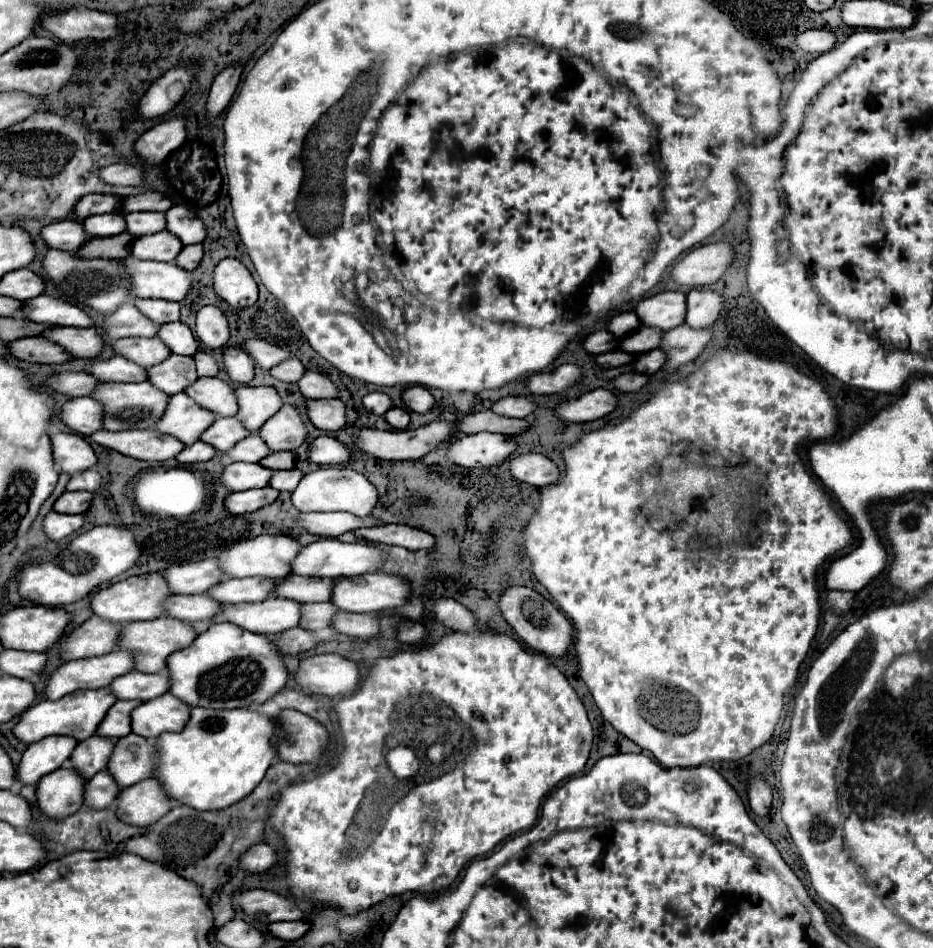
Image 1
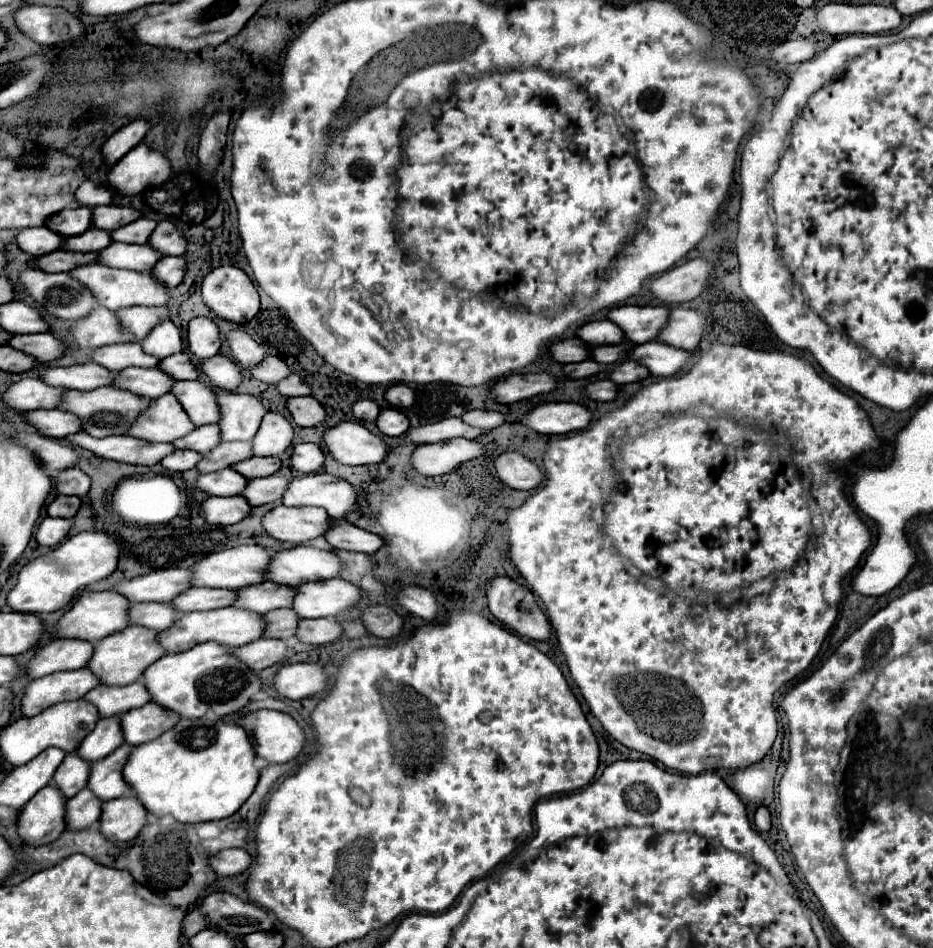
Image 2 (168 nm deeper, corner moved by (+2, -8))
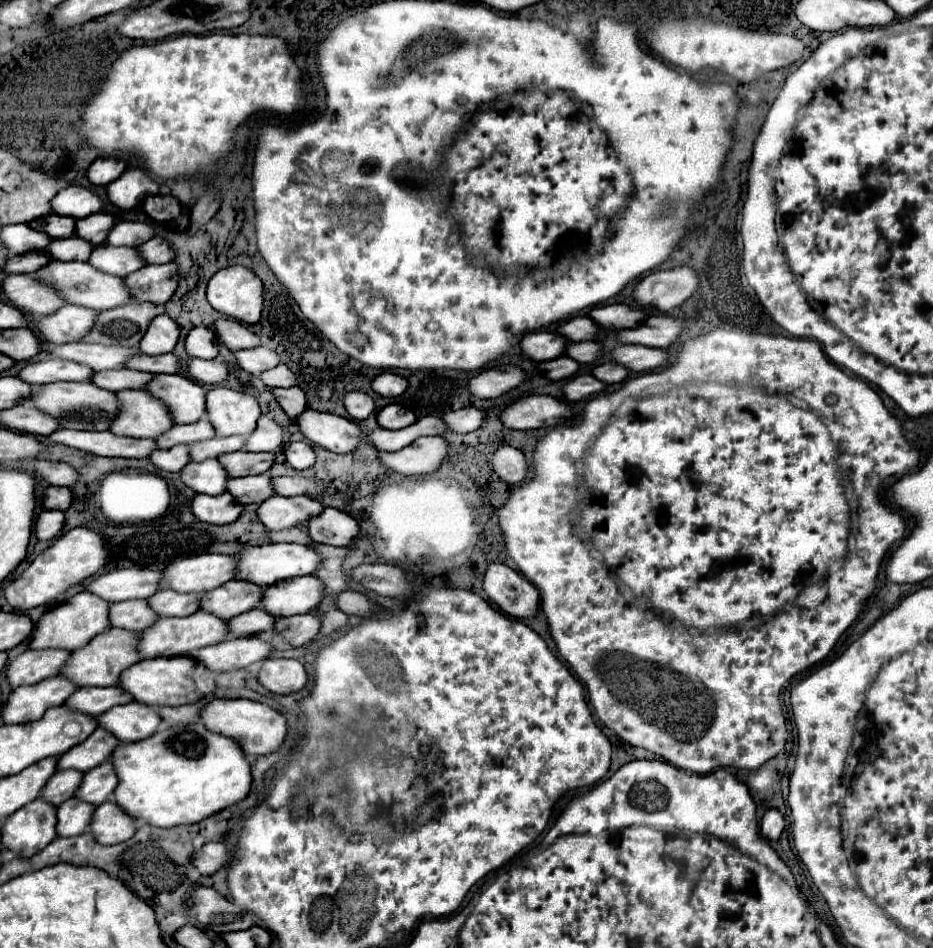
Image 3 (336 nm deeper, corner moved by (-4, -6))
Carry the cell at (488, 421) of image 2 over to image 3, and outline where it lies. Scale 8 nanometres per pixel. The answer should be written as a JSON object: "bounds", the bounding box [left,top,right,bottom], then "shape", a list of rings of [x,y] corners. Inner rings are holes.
{"bounds":[441,408,483,434],"shape":[[[461,408],[461,410],[453,410],[441,416],[443,422],[447,422],[451,432],[457,434],[465,434],[465,432],[473,432],[483,424],[483,412],[479,408]]]}

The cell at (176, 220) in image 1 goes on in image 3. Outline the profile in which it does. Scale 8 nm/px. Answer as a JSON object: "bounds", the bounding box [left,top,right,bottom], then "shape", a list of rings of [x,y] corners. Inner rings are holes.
{"bounds":[137,236,173,264],"shape":[[[159,236],[151,238],[149,242],[143,242],[137,248],[137,254],[139,254],[139,258],[143,258],[145,264],[167,264],[173,260],[171,246]]]}

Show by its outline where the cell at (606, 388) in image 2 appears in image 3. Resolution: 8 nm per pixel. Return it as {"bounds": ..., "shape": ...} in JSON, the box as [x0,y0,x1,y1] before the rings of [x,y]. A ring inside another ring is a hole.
{"bounds":[563,374,605,402],"shape":[[[581,374],[581,376],[571,378],[571,380],[563,386],[563,396],[565,396],[565,400],[569,400],[569,402],[579,402],[579,400],[587,400],[587,398],[593,396],[593,394],[603,392],[603,388],[605,388],[605,384],[599,382],[597,378],[589,376],[589,374]]]}

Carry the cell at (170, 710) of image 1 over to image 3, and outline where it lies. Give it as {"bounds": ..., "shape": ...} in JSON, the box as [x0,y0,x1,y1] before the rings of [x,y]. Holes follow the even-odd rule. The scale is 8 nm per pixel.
{"bounds":[97,702,161,742],"shape":[[[139,702],[115,706],[97,716],[97,722],[103,730],[109,730],[119,742],[137,742],[149,738],[161,726],[159,714]]]}

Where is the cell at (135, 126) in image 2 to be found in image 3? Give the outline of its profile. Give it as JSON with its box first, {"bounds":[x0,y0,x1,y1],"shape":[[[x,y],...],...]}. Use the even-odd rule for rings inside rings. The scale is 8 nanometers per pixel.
{"bounds":[87,158,125,186],"shape":[[[97,158],[89,166],[89,170],[87,170],[87,178],[95,186],[107,186],[117,176],[121,176],[123,170],[125,170],[125,162],[123,160],[117,160],[117,158]]]}

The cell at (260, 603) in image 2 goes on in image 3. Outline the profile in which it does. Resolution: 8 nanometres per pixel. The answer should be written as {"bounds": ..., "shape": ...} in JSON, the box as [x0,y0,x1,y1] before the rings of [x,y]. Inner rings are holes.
{"bounds":[201,580,263,620],"shape":[[[229,580],[225,586],[201,594],[201,610],[209,610],[209,614],[217,614],[217,618],[229,620],[259,606],[261,592],[263,588],[253,586],[251,582]]]}

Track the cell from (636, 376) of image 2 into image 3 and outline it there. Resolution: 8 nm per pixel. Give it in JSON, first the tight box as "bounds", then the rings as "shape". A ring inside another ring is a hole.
{"bounds":[591,362,629,384],"shape":[[[603,362],[603,364],[595,366],[591,370],[591,374],[597,376],[597,380],[601,380],[605,384],[615,384],[615,382],[623,382],[627,378],[629,370],[623,366],[617,366],[615,362]]]}

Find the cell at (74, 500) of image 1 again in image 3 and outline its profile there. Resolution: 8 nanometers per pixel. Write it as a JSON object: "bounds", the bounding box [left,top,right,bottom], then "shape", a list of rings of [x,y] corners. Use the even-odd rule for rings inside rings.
{"bounds":[43,486,73,512],"shape":[[[49,486],[45,490],[45,496],[43,496],[43,508],[45,510],[61,510],[65,512],[69,508],[73,500],[73,494],[69,488],[59,488],[59,486]]]}

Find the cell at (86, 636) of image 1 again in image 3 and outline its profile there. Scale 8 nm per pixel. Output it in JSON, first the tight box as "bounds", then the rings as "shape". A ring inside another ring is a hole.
{"bounds":[5,650,69,688],"shape":[[[25,650],[5,668],[5,680],[11,688],[41,682],[49,676],[57,676],[61,664],[67,662],[69,652],[65,650]]]}

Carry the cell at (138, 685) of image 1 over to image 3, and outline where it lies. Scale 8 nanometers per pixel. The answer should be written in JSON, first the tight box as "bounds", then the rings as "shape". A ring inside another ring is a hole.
{"bounds":[65,686,133,716],"shape":[[[89,686],[89,688],[77,688],[67,700],[65,706],[81,712],[81,714],[91,714],[91,716],[99,716],[103,712],[107,712],[113,706],[119,704],[127,704],[133,702],[133,698],[121,690],[119,686],[105,686],[105,688],[97,688],[97,686]]]}

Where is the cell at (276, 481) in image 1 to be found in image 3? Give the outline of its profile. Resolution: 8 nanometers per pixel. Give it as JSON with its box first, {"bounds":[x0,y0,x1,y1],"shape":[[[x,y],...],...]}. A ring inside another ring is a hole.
{"bounds":[227,474,275,504],"shape":[[[269,474],[231,478],[227,482],[227,492],[233,494],[233,498],[237,498],[237,502],[241,504],[261,504],[275,494],[271,488]]]}

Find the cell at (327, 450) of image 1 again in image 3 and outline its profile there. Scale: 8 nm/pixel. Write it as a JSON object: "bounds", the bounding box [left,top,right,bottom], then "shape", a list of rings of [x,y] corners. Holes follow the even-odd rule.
{"bounds":[285,442,315,470],"shape":[[[291,442],[285,450],[285,456],[295,470],[305,470],[315,464],[315,452],[307,442]]]}

